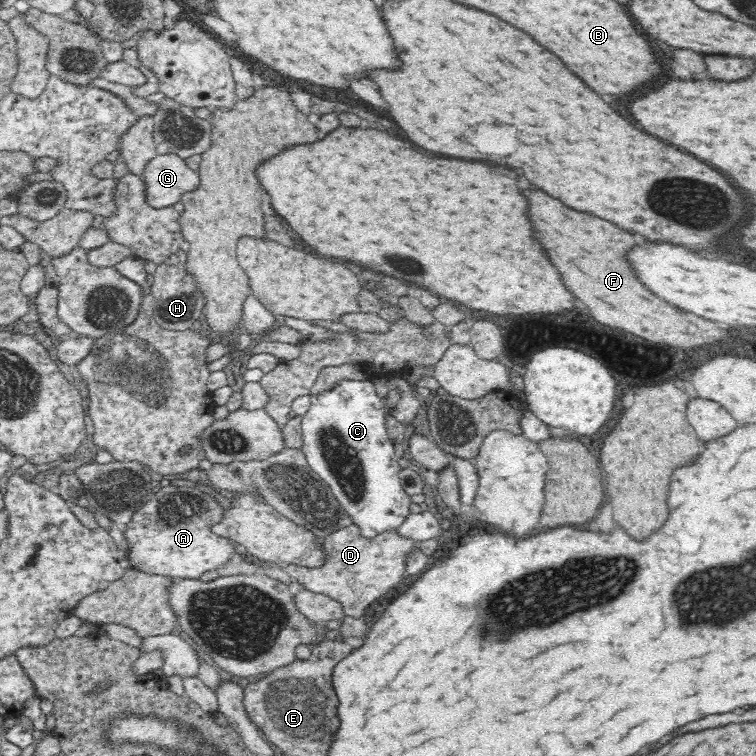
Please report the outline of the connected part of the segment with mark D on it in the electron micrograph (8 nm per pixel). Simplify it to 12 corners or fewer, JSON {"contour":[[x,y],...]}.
{"contour":[[352,524],[320,568],[279,567],[354,618],[404,582],[419,542]]}

